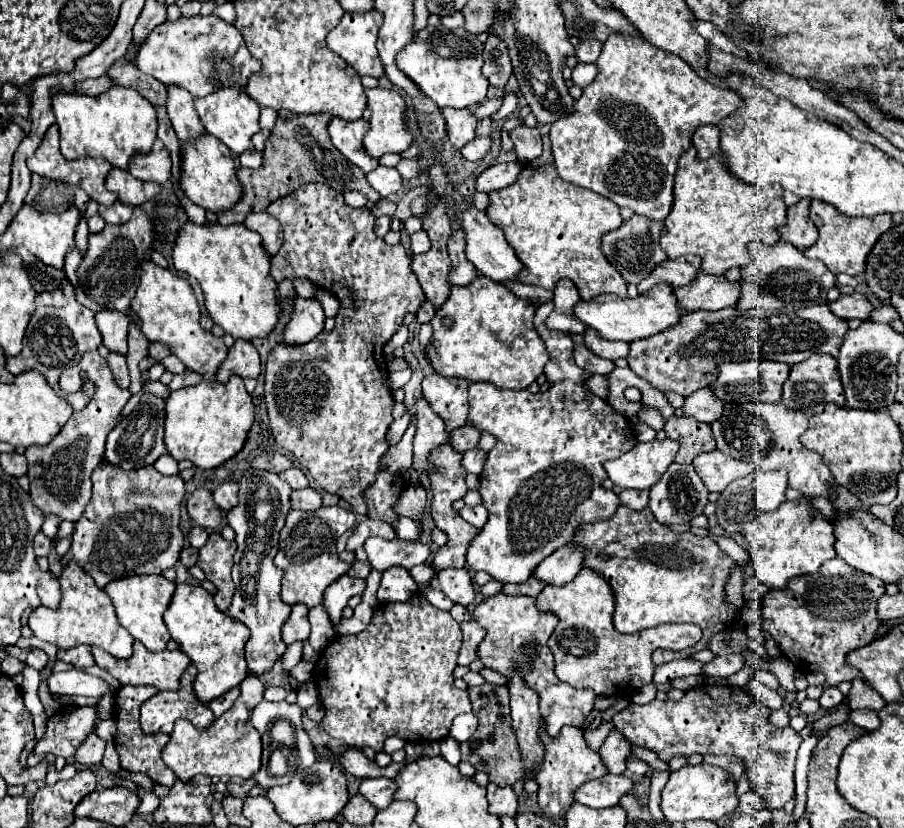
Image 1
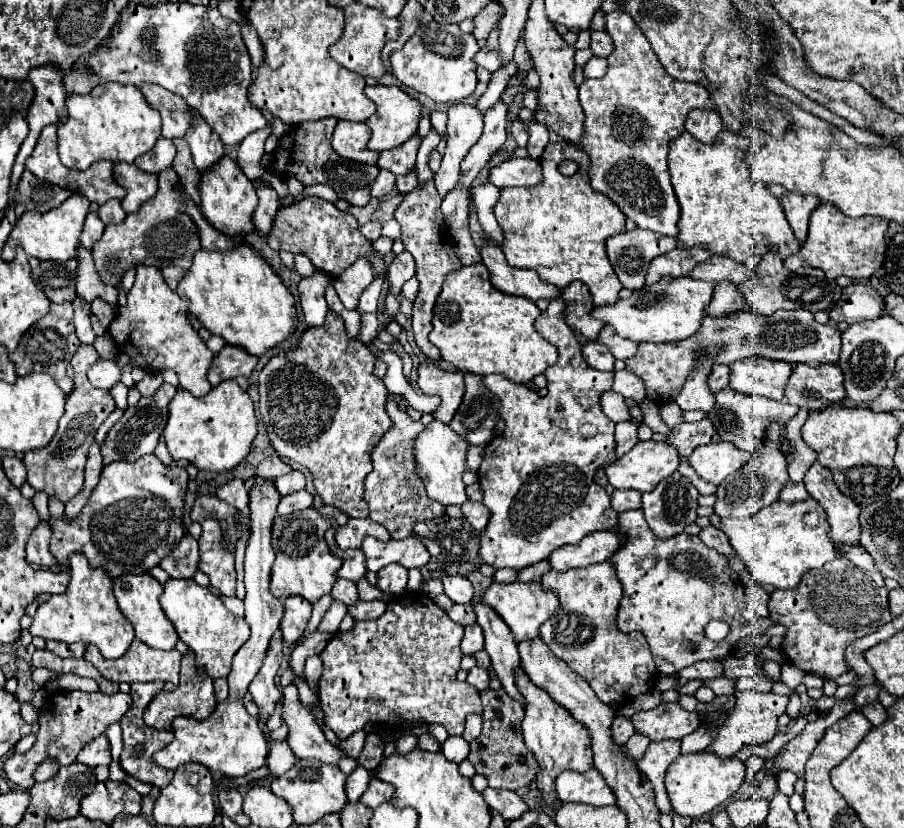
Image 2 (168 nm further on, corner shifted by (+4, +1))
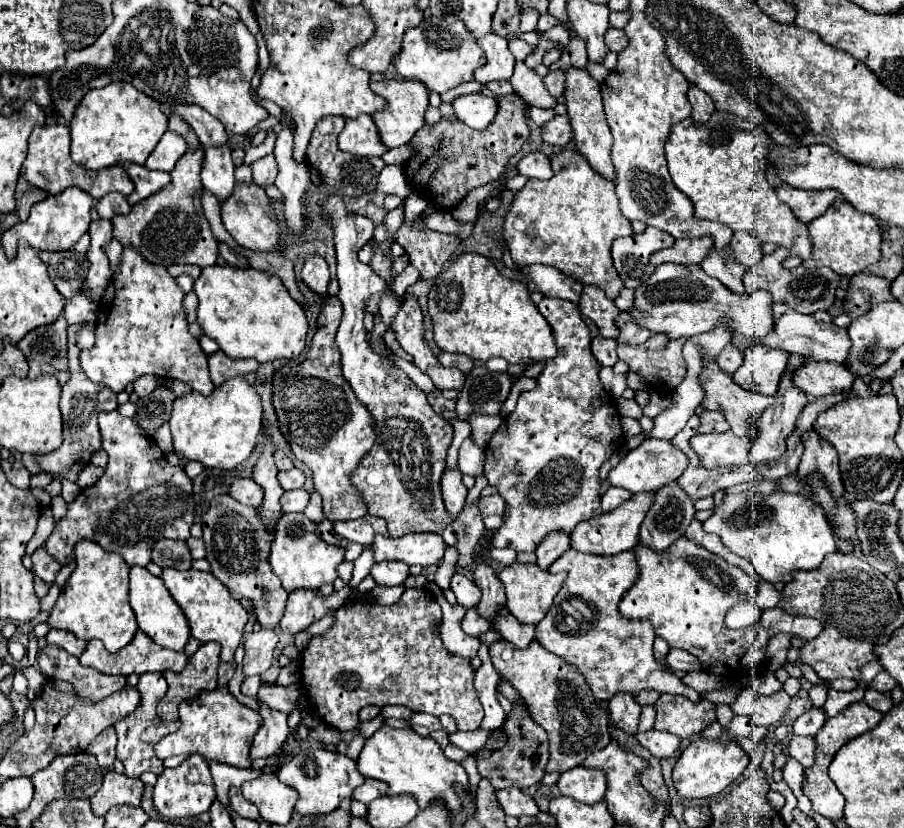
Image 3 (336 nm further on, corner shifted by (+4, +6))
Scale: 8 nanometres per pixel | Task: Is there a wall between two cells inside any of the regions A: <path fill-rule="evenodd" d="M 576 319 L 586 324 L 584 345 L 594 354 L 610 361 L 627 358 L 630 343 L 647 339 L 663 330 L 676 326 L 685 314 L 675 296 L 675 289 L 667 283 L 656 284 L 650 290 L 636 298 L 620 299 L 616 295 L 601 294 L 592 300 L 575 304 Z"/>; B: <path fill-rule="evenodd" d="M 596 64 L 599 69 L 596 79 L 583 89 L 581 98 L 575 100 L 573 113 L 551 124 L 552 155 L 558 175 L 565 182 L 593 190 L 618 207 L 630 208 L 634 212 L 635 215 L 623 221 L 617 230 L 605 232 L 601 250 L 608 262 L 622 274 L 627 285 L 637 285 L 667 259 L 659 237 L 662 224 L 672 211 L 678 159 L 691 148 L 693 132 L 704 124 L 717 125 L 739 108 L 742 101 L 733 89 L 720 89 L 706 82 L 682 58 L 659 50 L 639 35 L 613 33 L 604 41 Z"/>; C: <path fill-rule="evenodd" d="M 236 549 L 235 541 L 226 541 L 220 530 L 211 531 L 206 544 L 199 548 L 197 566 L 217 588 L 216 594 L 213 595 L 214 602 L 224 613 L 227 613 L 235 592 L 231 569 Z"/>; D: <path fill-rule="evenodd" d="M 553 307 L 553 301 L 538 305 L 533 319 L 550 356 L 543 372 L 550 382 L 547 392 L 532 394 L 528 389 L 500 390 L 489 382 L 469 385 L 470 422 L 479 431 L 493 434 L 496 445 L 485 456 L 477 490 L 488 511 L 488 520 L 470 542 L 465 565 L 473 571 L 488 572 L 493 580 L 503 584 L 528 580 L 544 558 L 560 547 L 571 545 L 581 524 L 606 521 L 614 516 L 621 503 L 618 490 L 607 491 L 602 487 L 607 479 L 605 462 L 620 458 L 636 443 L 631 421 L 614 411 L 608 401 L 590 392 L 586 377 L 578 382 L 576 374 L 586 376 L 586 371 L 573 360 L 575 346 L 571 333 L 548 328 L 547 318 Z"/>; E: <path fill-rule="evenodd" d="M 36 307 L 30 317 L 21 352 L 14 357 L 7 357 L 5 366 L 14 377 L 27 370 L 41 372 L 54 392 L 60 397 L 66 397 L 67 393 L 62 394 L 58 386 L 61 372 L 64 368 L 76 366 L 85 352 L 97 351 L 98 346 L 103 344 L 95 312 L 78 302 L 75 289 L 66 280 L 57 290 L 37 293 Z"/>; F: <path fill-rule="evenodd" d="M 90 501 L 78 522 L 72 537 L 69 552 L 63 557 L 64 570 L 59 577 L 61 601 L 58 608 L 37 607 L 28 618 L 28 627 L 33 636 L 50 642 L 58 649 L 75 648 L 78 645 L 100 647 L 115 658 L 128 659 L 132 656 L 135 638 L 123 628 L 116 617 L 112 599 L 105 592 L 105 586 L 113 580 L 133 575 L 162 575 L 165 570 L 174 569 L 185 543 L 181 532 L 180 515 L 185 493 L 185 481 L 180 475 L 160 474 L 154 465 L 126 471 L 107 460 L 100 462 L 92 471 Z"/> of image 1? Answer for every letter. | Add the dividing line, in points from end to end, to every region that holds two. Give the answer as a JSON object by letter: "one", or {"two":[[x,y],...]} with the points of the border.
{"A":{"two":[[587,327],[593,328],[605,339],[629,343]]},"B":{"two":[[635,215],[643,215],[662,223]]},"C":"one","D":"one","E":"one","F":{"two":[[64,564],[69,559],[73,559],[91,577],[97,587],[104,589]]}}

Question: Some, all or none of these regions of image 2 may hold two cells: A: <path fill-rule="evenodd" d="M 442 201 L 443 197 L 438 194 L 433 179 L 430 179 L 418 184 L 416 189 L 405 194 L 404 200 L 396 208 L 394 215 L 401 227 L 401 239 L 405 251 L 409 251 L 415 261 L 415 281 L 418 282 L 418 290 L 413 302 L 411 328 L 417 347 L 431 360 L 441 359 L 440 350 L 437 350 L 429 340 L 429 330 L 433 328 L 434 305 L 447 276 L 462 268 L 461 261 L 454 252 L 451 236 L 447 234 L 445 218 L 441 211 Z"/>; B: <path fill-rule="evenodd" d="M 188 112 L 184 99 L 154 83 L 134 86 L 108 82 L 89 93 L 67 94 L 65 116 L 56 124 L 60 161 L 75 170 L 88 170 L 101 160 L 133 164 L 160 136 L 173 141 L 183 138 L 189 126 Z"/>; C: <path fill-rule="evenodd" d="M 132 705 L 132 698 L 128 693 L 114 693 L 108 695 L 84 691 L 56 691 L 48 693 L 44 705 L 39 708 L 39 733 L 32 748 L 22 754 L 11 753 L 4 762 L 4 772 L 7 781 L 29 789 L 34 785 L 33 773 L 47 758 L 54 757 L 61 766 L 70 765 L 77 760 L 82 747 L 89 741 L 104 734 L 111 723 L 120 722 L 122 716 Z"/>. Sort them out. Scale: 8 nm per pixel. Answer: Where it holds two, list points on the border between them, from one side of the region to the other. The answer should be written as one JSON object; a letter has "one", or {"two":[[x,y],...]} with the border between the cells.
{"A":"one","B":{"two":[[137,86],[145,101],[159,115],[161,135]]},"C":"one"}

